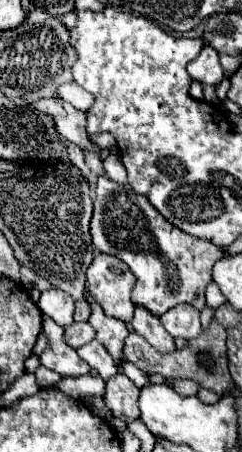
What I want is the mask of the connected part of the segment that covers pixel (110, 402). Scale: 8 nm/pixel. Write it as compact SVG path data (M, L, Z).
M122 371L106 381L104 403L112 411L110 425L114 431L126 431L126 421L132 421L140 415L138 393L140 389L126 375L122 375Z

